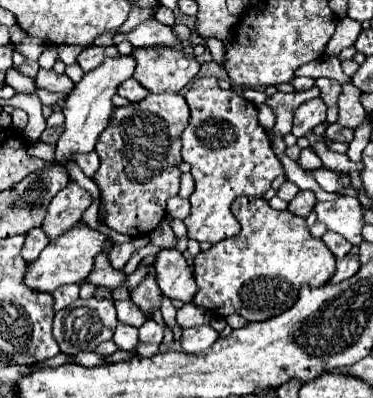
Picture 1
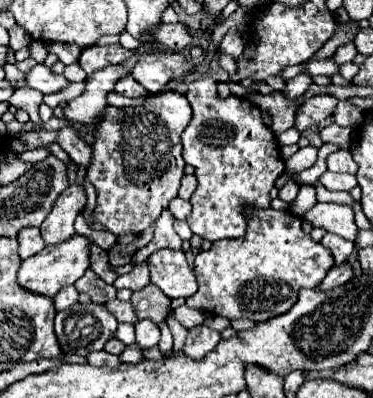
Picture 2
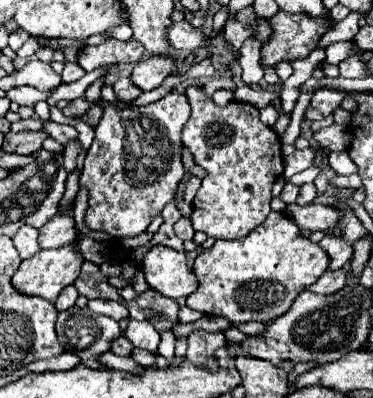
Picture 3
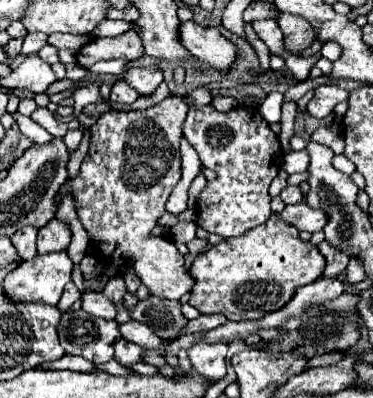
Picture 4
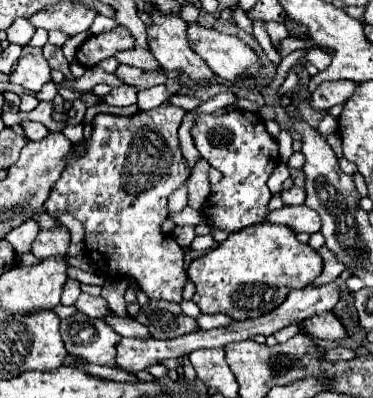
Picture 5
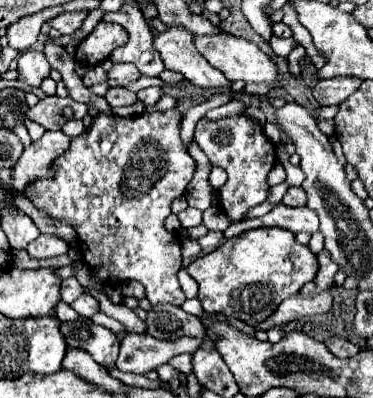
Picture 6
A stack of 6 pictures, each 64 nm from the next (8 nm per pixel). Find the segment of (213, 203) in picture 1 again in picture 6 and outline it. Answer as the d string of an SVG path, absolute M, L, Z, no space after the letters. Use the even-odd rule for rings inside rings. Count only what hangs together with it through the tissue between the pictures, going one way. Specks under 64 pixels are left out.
M244 114L220 118L216 122L202 118L196 126L194 140L204 150L204 154L210 158L212 166L220 166L228 172L226 184L218 190L220 192L220 208L234 222L244 220L244 214L252 206L266 200L266 192L268 192L266 174L276 164L274 144L264 136L262 126Z

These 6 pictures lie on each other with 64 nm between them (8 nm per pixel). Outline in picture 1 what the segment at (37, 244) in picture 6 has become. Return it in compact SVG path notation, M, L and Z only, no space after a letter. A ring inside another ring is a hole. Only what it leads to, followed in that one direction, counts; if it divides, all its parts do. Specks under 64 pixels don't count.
M68 182L68 186L60 190L48 206L48 214L42 224L44 234L50 240L56 240L56 236L68 232L68 228L82 218L82 212L90 206L90 202L92 198L84 188L80 188L76 182Z

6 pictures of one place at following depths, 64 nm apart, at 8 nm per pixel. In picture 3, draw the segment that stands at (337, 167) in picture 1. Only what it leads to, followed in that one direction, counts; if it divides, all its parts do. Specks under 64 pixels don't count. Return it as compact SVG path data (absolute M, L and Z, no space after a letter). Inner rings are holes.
M330 152L328 160L330 160L330 166L338 174L354 174L356 172L356 164L348 158L348 152Z

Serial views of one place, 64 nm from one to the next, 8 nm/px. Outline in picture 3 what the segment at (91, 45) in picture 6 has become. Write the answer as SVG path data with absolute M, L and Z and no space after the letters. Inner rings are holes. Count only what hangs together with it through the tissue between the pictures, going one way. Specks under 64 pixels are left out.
M108 38L98 46L84 46L78 54L78 64L90 72L98 66L120 64L120 62L140 62L144 56L144 46L131 38L127 42Z

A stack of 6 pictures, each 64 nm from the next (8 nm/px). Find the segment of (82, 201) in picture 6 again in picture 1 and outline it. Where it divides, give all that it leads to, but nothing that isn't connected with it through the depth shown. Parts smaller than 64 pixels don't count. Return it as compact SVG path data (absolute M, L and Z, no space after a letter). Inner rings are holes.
M178 92L148 94L142 102L128 104L124 108L114 108L108 128L98 136L96 154L100 156L100 168L94 174L94 182L102 192L104 224L128 236L146 234L154 230L166 214L166 200L178 194L180 188L180 134L188 126L188 102ZM160 250L154 260L156 282L164 296L190 302L198 290L186 258L178 250Z

